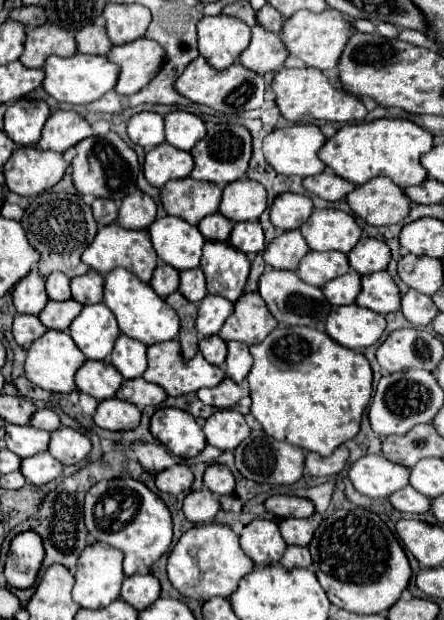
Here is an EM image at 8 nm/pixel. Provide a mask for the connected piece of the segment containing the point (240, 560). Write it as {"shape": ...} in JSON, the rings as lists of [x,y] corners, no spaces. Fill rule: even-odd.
{"shape":[[[205,524],[193,526],[187,530],[177,544],[173,546],[169,560],[167,560],[167,576],[177,592],[183,596],[195,598],[199,602],[207,602],[215,596],[229,598],[235,590],[239,580],[253,570],[253,560],[241,550],[239,536],[223,524]]]}

